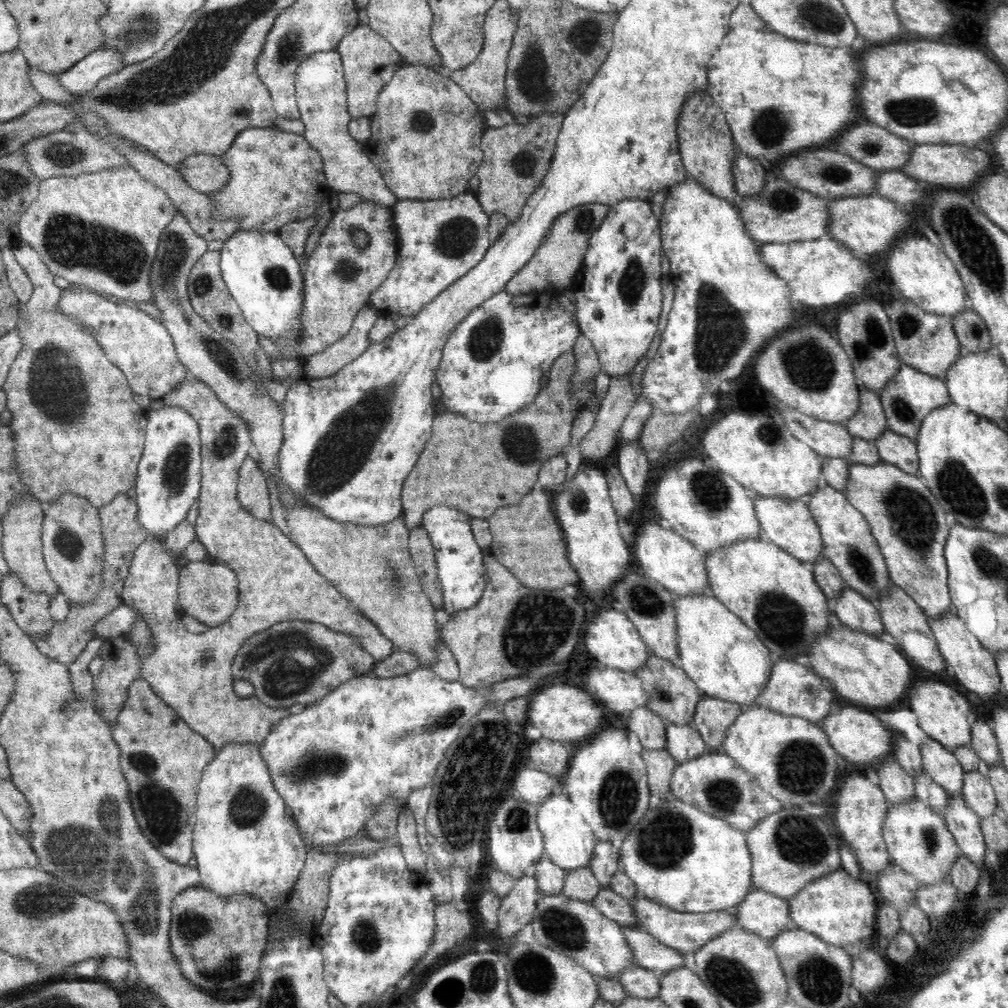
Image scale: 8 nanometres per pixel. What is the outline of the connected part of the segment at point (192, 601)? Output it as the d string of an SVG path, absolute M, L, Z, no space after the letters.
M208 561L192 562L179 568L178 578L178 604L183 608L184 614L196 618L209 627L215 627L226 622L239 603L238 577L236 572L228 566L214 564Z

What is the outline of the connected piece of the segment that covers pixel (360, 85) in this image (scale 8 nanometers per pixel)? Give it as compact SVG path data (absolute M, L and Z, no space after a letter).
M358 25L352 32L345 34L337 51L343 62L347 105L351 118L371 117L376 112L377 96L398 68L404 64L400 53L370 26Z

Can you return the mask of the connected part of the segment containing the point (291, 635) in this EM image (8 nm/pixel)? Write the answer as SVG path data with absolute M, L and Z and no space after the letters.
M284 621L254 634L242 644L232 662L232 675L254 685L254 698L260 699L267 707L288 709L293 704L312 704L330 694L337 686L351 678L369 674L376 662L362 647L356 635L330 630L320 623L308 621Z

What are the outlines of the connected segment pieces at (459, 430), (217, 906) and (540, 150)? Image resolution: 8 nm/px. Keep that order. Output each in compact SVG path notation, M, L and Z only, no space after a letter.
M572 351L560 354L549 370L548 382L536 398L524 408L509 414L498 423L481 424L468 421L462 415L445 410L437 413L433 421L433 435L424 446L412 472L402 486L402 515L406 527L412 530L421 526L424 514L435 505L445 504L465 512L470 517L488 519L498 508L518 504L530 490L537 486L538 472L542 464L566 452L572 439L572 424L585 402L595 392L594 382L580 384L580 388L569 390L571 374L576 367L576 357Z
M196 885L180 892L171 910L171 953L184 978L208 990L228 990L257 981L269 938L270 912L261 900L245 892L226 898Z
M546 112L540 116L530 116L530 119L528 125L515 123L499 128L488 126L483 132L481 149L484 156L477 172L479 187L474 194L488 216L497 212L506 216L510 222L516 222L528 198L540 188L550 170L556 140L564 120L563 112Z

